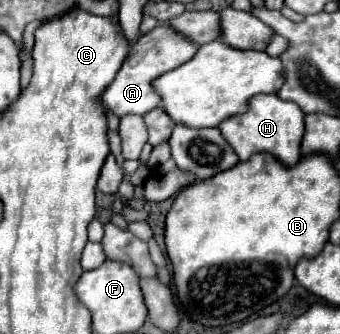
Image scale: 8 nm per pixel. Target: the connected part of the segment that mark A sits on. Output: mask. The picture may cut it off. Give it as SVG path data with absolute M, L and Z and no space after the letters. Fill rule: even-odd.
M168 22L158 24L152 32L144 34L132 48L130 54L126 56L122 68L118 70L114 82L106 88L106 92L102 94L102 104L116 112L118 116L126 116L126 114L148 114L150 110L154 110L160 104L160 94L154 90L154 80L178 66L182 66L184 62L188 62L196 52L198 52L198 44L188 40L184 34L178 34L178 30L174 30Z

